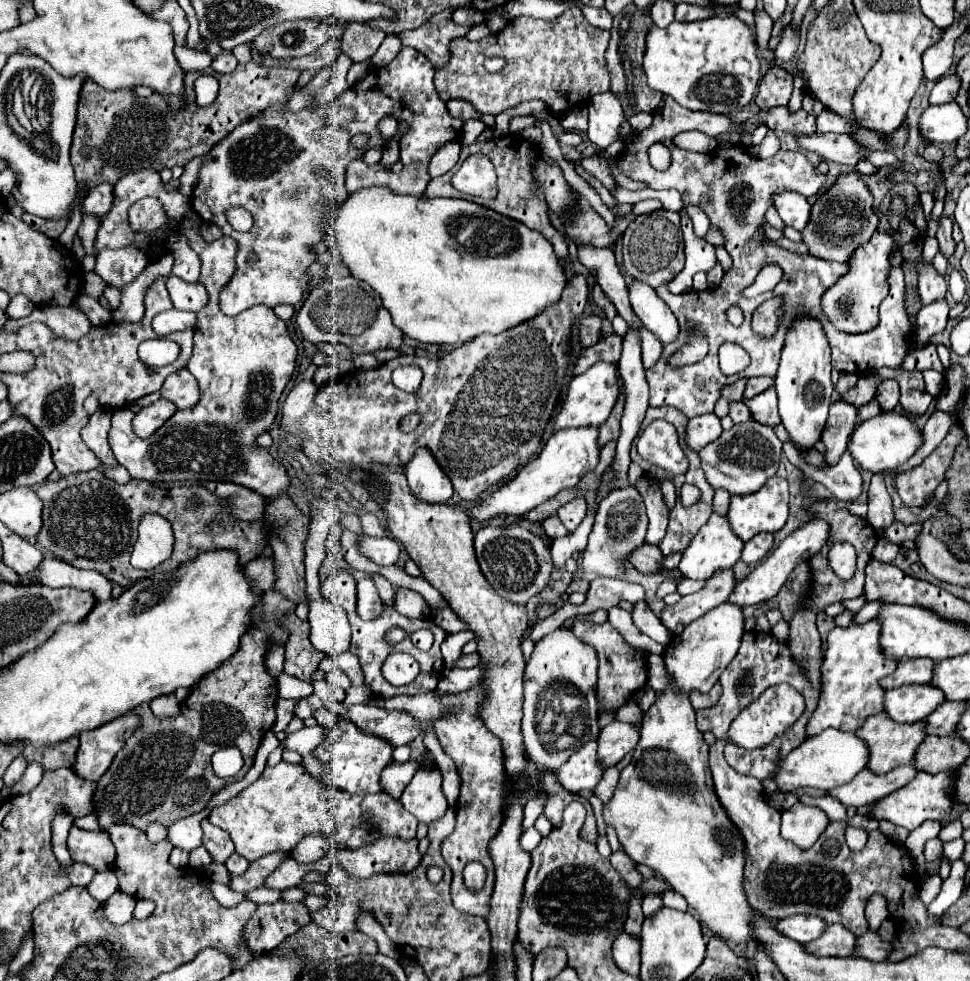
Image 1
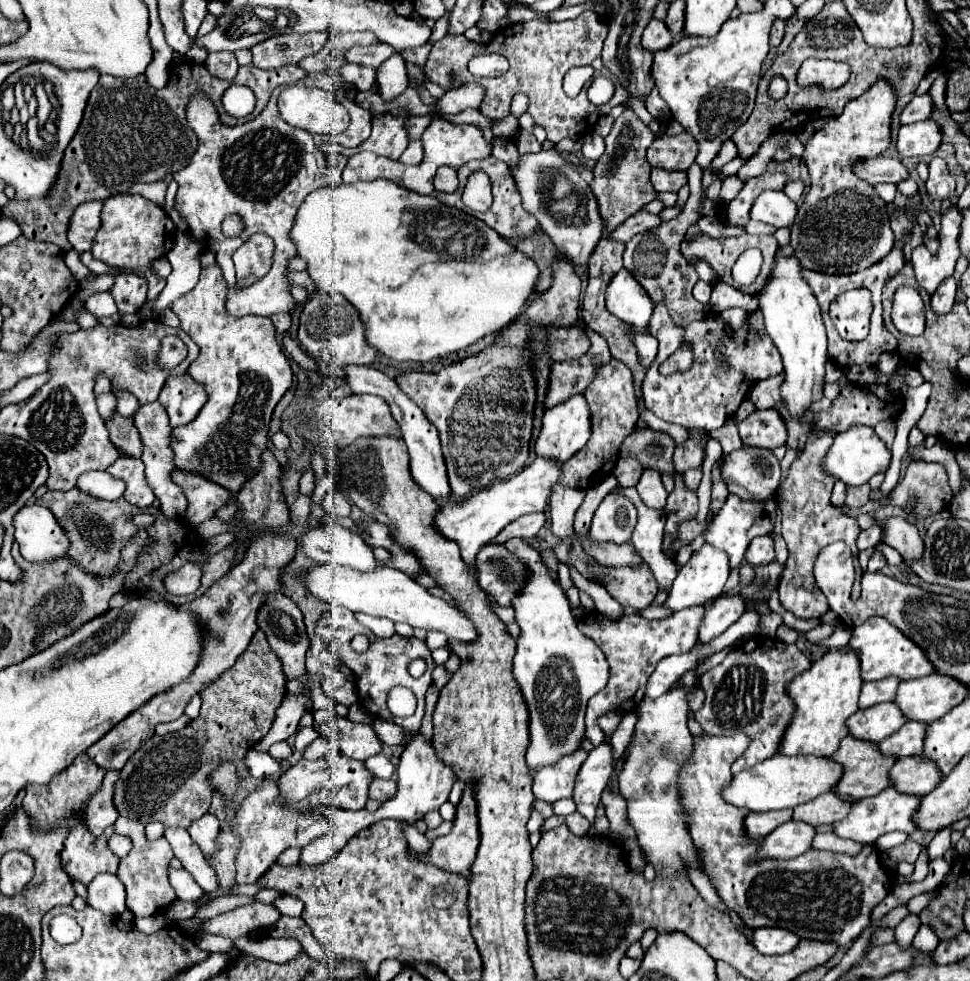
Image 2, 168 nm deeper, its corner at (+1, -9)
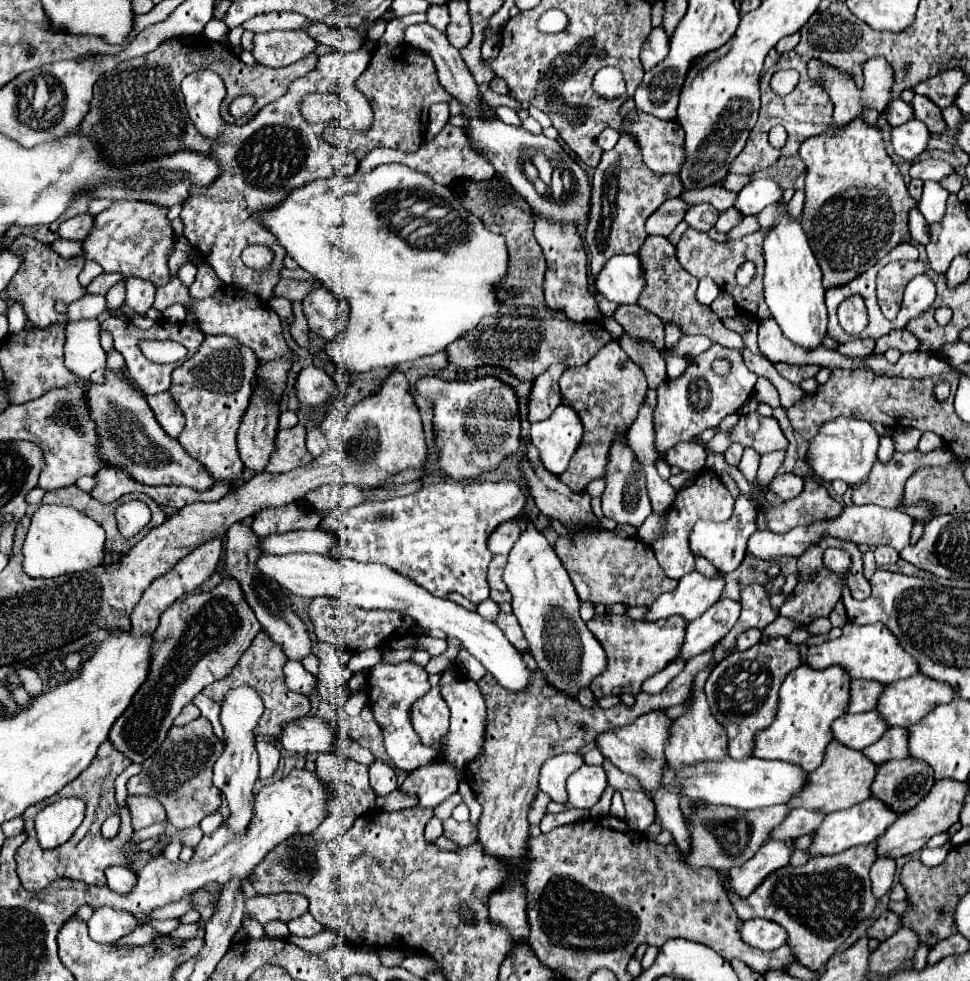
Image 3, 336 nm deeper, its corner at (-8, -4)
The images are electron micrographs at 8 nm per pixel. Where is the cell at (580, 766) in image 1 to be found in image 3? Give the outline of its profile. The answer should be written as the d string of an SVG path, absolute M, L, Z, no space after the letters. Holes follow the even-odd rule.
M563 752L551 760L547 760L541 768L539 790L543 790L555 802L567 802L567 778L583 764L581 754Z

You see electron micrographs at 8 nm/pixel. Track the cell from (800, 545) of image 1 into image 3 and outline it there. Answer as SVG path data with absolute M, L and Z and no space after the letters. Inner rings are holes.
M721 598L719 604L713 604L701 618L689 622L679 658L687 660L705 650L711 650L733 628L739 614L741 614L741 604L737 600Z

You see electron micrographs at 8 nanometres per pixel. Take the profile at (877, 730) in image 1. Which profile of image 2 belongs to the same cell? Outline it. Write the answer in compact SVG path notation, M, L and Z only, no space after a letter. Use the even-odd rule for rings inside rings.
M844 737L840 741L840 747L836 753L830 755L832 761L836 761L838 765L842 765L842 777L838 781L838 785L834 785L832 793L836 793L842 799L850 799L850 801L860 801L862 797L872 797L880 791L884 791L890 781L888 781L888 771L894 763L894 757L884 757L882 753L878 753L878 747L874 743L868 741L856 741L854 737Z

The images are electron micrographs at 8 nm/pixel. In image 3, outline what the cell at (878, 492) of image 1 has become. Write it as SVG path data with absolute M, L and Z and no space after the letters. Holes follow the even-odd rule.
M881 436L881 446L879 446L879 452L877 452L877 458L881 462L889 462L895 454L895 446L893 446L893 440L889 436Z

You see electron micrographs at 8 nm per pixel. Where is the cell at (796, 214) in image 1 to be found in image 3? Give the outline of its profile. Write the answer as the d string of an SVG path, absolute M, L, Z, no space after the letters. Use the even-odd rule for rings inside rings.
M753 178L741 192L739 198L735 200L735 208L741 210L745 216L749 214L759 214L765 206L783 202L783 188L779 188L777 182L769 178Z

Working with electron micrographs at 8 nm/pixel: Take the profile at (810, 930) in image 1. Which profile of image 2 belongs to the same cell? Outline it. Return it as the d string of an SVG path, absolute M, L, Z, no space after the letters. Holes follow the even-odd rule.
M754 929L752 931L752 945L762 955L782 955L790 953L798 943L798 935L794 935L788 929Z

